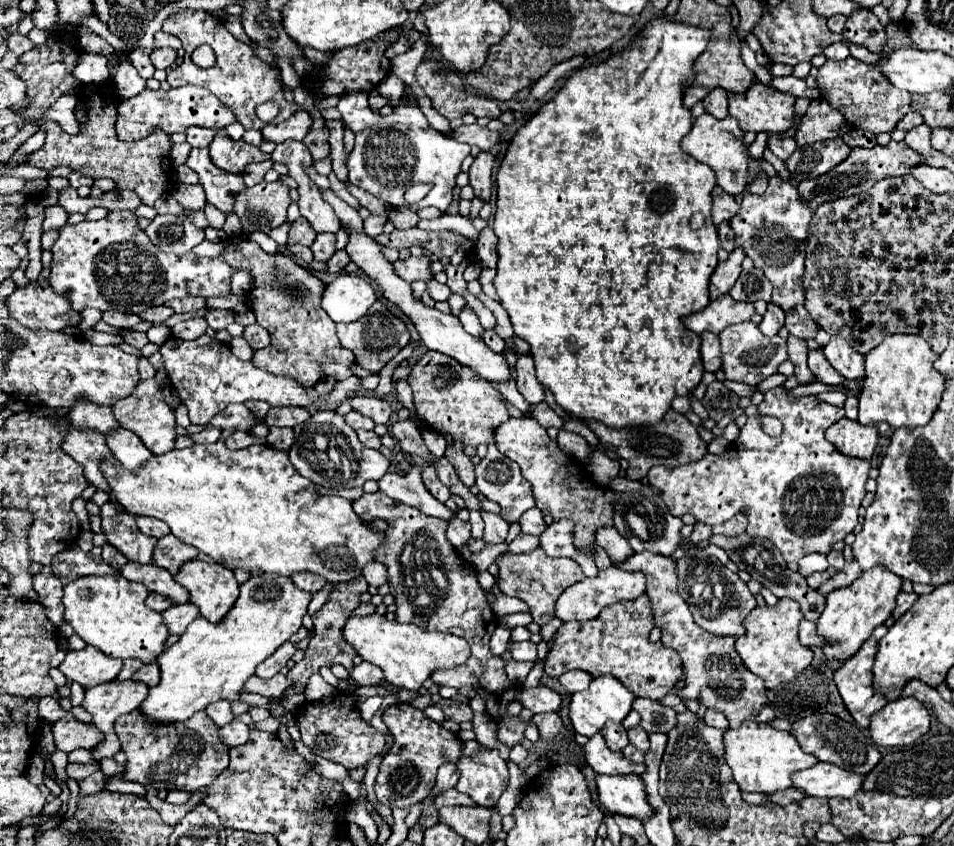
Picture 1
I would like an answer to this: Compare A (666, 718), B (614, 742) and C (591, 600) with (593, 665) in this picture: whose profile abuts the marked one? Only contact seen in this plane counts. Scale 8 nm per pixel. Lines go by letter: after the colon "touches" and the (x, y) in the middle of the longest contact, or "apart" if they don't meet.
A: touches (647, 698)
B: apart
C: touches (602, 608)

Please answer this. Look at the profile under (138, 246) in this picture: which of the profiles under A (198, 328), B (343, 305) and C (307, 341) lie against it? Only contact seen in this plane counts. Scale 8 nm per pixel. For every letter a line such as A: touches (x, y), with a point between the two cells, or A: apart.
A: apart
B: apart
C: touches (227, 263)

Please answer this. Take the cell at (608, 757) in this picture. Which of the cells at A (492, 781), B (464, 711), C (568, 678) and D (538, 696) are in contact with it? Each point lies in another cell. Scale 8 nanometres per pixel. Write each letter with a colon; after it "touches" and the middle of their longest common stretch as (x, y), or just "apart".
A: apart
B: apart
C: apart
D: apart

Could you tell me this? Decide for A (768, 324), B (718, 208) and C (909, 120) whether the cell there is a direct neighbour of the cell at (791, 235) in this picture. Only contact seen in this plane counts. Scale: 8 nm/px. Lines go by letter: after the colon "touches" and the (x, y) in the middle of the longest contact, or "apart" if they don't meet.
A: touches (781, 310)
B: touches (737, 211)
C: apart

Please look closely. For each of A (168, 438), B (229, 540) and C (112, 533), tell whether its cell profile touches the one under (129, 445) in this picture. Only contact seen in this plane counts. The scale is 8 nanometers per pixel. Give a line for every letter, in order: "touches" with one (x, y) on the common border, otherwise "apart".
A: touches (137, 436)
B: touches (137, 467)
C: apart

